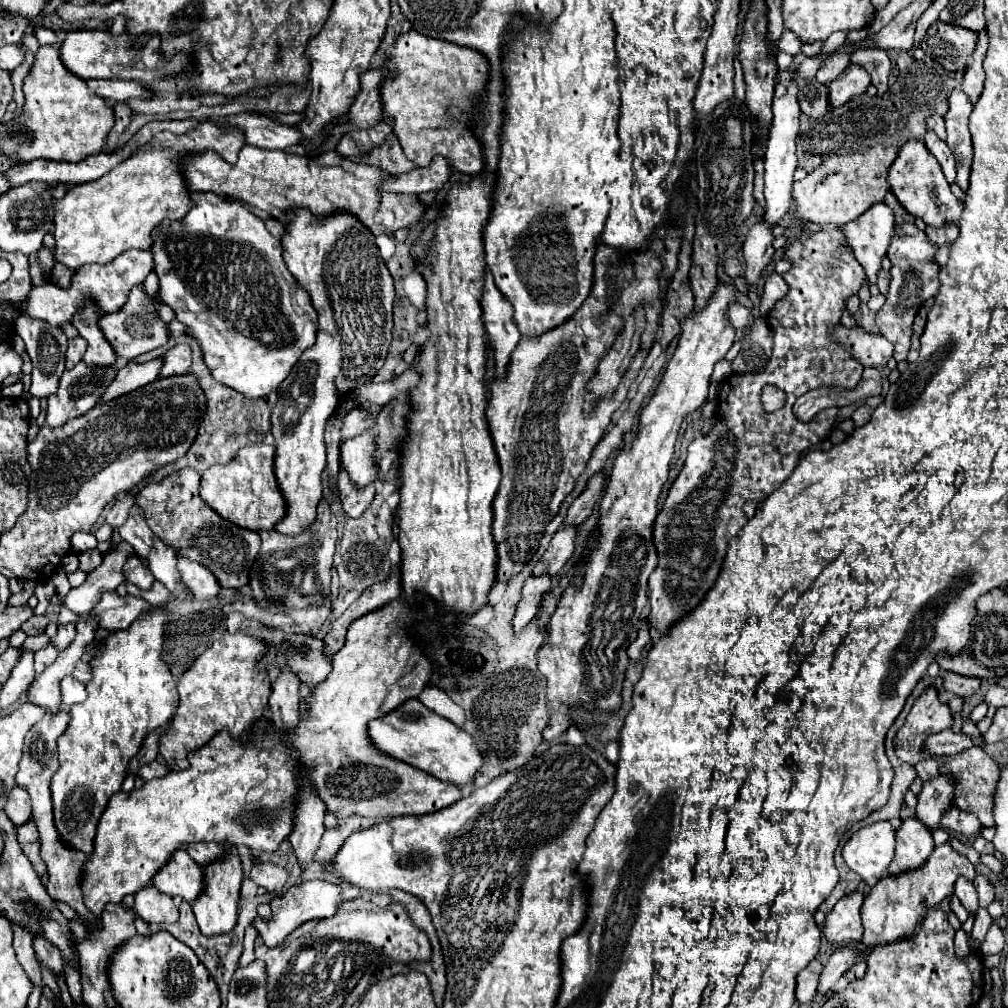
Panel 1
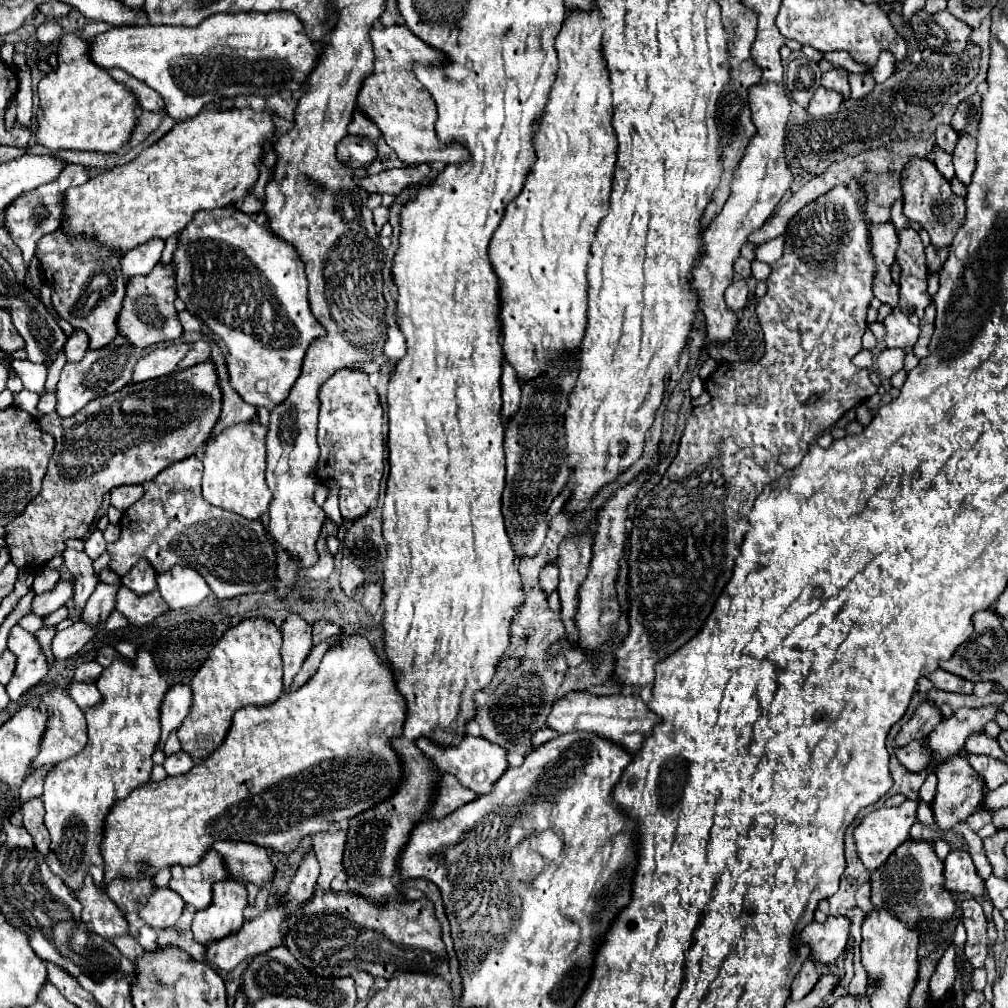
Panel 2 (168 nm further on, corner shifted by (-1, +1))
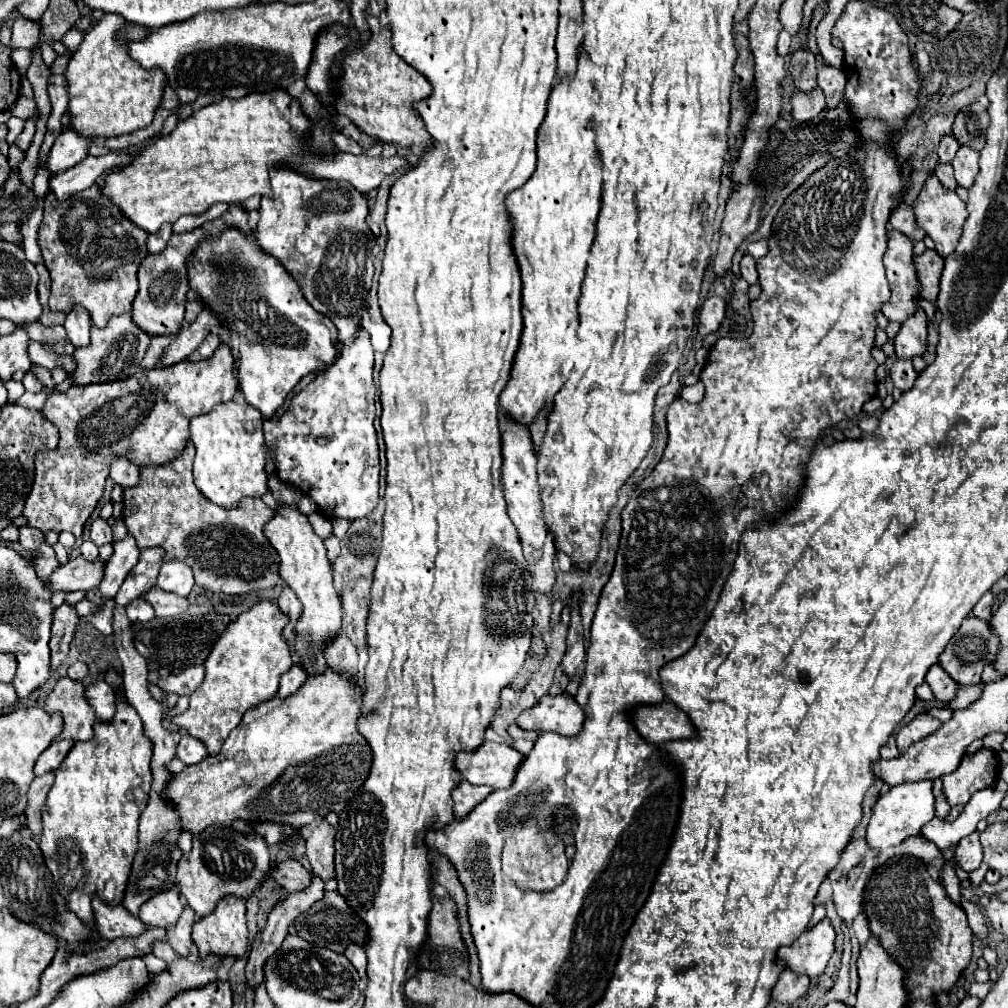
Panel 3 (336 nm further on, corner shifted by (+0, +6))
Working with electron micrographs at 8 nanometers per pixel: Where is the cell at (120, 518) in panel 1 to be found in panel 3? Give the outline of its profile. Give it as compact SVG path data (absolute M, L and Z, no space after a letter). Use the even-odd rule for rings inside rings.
M118 457L110 465L110 477L120 487L134 487L138 483L138 467L130 459Z

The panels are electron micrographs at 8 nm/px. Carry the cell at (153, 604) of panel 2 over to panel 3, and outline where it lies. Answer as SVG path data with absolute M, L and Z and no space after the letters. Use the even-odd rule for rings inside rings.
M150 589L148 593L144 593L142 597L146 597L146 601L150 601L150 605L156 611L156 617L172 617L172 615L180 615L188 609L188 599L178 597L174 593L166 593L162 589Z

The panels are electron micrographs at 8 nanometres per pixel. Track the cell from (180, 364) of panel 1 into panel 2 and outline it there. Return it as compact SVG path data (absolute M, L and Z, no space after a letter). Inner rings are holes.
M199 340L199 342L191 344L191 348L189 348L187 356L179 362L179 368L181 368L181 370L185 370L185 368L191 368L191 366L197 366L197 364L205 362L209 352L211 352L211 348L209 348L209 344L207 344L205 340Z

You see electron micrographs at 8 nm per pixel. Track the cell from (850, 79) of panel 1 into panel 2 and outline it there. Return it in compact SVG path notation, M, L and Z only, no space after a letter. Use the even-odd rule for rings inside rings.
M819 88L815 92L815 96L811 98L811 104L807 106L807 112L813 116L827 116L839 110L839 106L843 104L843 94L837 94L835 90L827 90L827 88Z

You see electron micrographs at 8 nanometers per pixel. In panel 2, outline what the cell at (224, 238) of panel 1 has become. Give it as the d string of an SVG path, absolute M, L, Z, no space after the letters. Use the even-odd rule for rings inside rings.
M219 208L195 214L189 226L177 234L177 250L171 262L175 266L177 296L185 302L187 312L215 334L215 342L225 356L231 388L245 402L273 410L287 398L293 382L299 378L309 344L325 334L323 326L319 326L311 314L307 278L295 248L279 240L269 228L257 224L249 214L233 208Z

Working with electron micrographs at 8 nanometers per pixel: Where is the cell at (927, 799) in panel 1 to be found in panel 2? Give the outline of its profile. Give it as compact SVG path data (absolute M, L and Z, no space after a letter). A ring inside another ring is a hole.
M951 758L949 762L943 762L943 766L935 770L935 774L937 774L939 784L937 784L937 794L931 802L931 810L933 810L937 826L941 830L949 830L975 812L983 796L983 778L969 766L965 758Z

